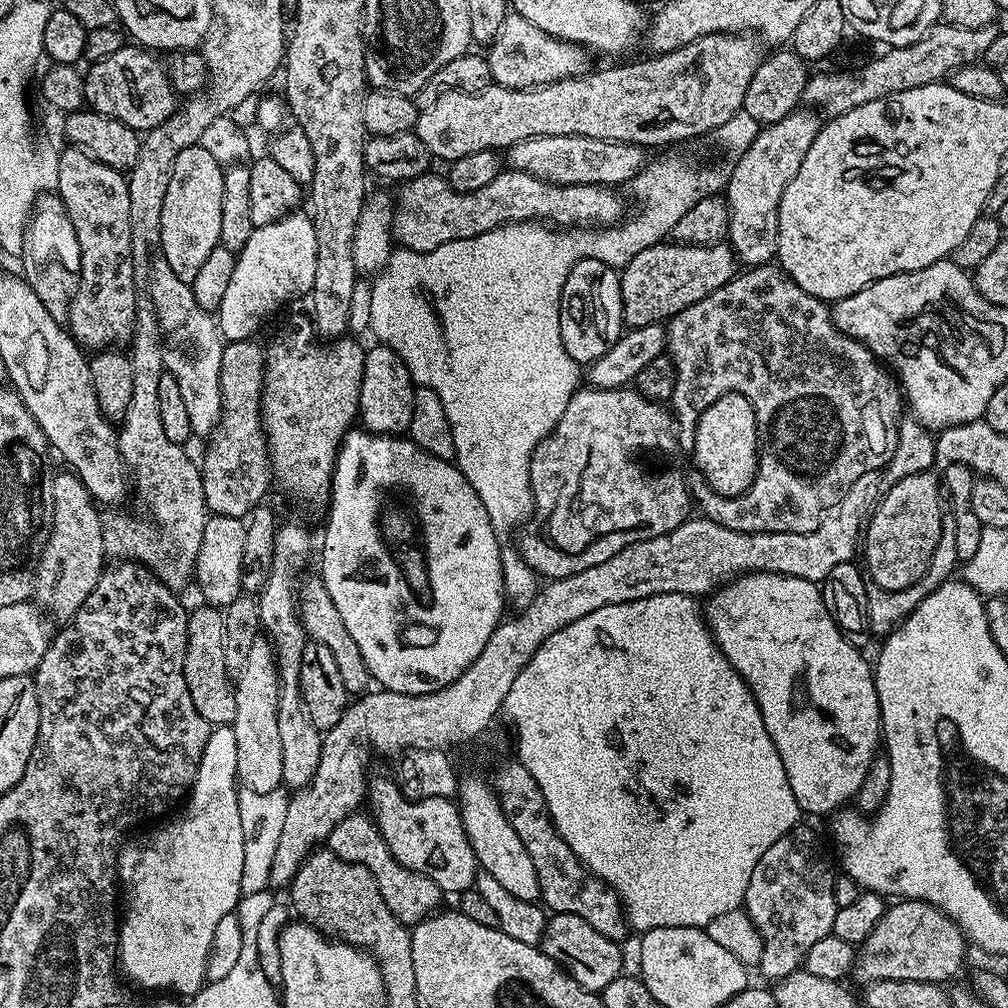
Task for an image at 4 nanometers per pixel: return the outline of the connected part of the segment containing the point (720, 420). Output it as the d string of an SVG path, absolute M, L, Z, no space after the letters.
M727 392L699 413L696 420L694 462L704 474L703 481L719 496L740 496L756 477L759 460L756 415L749 400L737 392Z

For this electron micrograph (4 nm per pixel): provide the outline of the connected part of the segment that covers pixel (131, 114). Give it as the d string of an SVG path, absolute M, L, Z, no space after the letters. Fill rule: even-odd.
M125 46L110 58L91 61L84 77L84 103L91 111L126 122L141 134L167 120L178 107L178 93L172 87L167 67L155 60L151 51L140 46Z

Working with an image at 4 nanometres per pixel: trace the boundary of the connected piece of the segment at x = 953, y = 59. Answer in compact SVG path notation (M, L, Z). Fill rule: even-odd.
M941 22L934 25L918 42L881 51L884 52L881 56L874 57L861 68L852 68L849 72L838 73L837 76L832 72L826 76L809 75L804 87L803 103L813 104L808 105L813 109L821 108L816 110L831 118L846 114L846 110L854 110L854 106L862 106L866 102L887 100L890 94L898 94L902 90L914 90L918 86L943 81L962 66L977 63L984 57L990 42L994 42L998 34L996 27L995 23L967 28Z

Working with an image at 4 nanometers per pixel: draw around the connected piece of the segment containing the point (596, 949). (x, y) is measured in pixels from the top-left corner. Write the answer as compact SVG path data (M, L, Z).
M558 912L547 917L544 925L544 936L538 945L555 964L559 964L565 972L569 972L583 988L589 988L592 992L600 994L614 978L622 974L620 968L624 960L620 957L621 945L617 941L606 938L590 926L582 918L574 914Z

